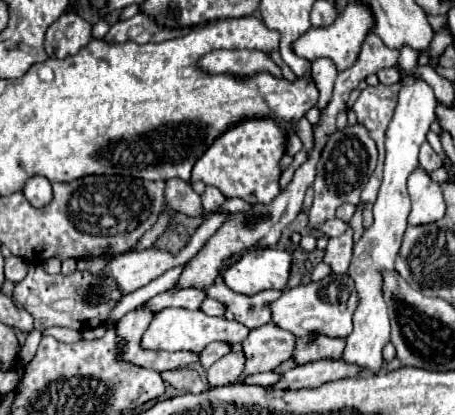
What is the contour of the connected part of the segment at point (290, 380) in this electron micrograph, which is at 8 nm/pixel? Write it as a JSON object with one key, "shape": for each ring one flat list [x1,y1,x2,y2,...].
{"shape":[[323,359,315,363,307,363,301,367,293,367,285,373,281,373,279,381,271,385,273,389,287,389,287,391,297,391,297,389,315,389,323,383,337,381,343,377,357,377,361,369,357,365,347,365,343,359]]}

